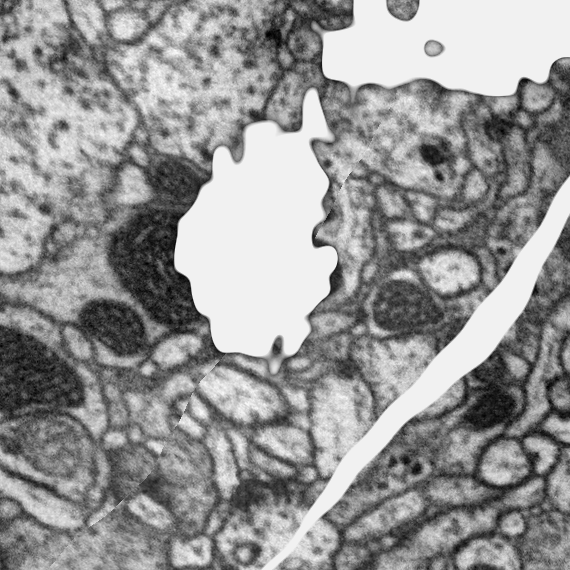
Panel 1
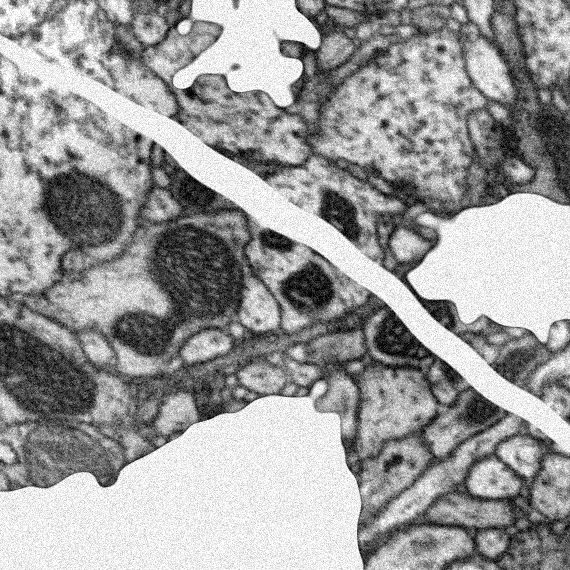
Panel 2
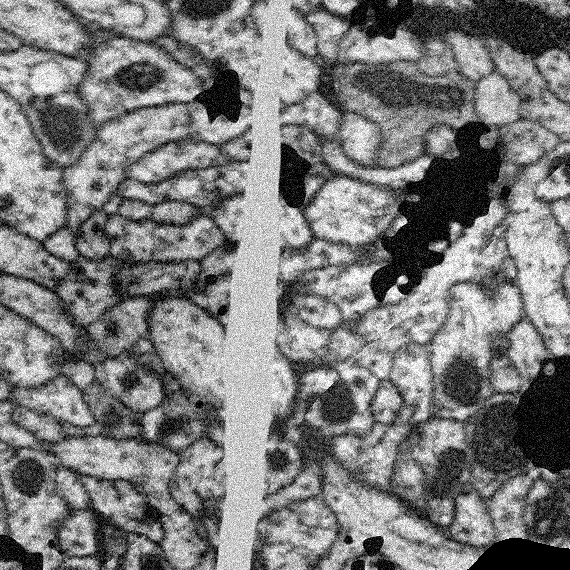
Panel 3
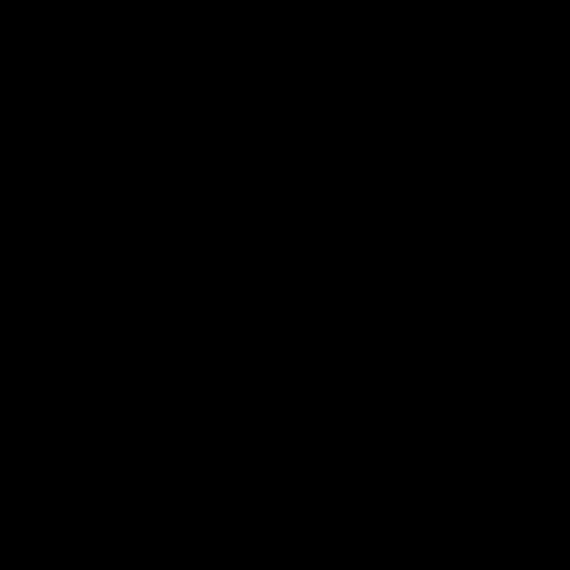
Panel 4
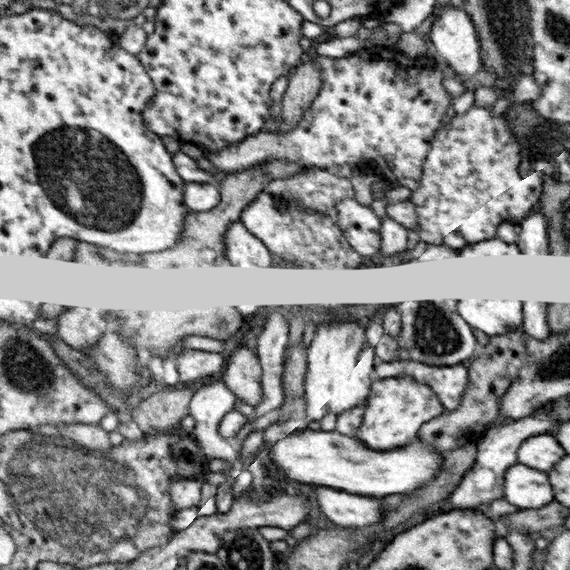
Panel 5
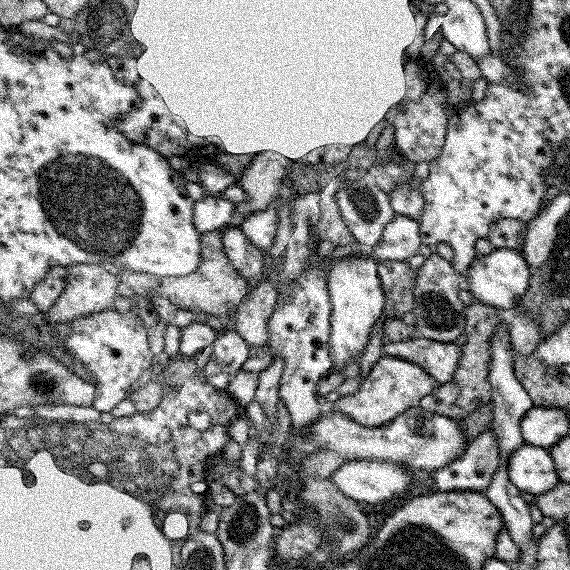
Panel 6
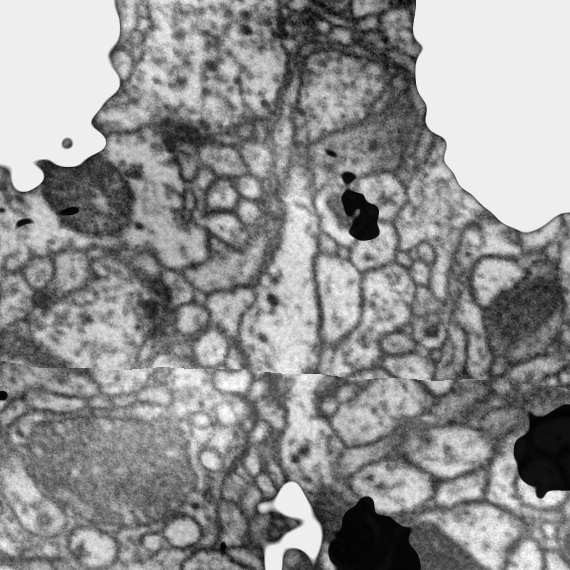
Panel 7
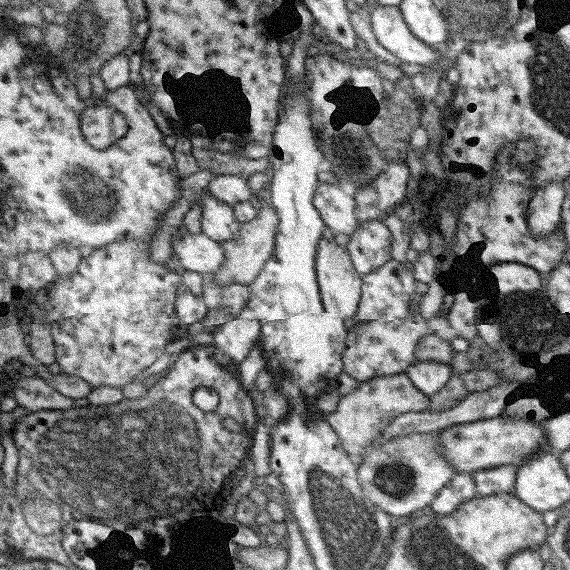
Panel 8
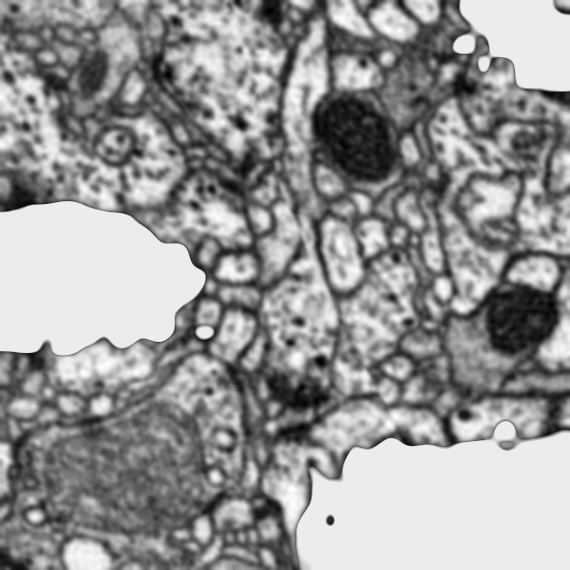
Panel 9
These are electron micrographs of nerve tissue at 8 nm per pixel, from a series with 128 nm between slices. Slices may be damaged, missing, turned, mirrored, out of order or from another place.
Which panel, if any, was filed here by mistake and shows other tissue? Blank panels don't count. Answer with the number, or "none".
3

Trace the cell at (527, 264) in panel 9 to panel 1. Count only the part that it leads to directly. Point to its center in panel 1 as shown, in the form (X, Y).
(449, 272)

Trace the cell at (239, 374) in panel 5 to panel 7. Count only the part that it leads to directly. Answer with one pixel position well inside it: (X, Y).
(226, 308)

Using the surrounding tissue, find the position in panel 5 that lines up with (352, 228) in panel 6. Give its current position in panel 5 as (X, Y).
(337, 232)

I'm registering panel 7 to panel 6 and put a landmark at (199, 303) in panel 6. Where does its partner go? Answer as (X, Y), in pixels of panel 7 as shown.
(195, 292)

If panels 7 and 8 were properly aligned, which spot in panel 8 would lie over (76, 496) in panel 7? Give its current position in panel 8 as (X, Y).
(77, 494)

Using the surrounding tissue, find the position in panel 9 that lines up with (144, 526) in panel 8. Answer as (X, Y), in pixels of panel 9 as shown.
(137, 540)

